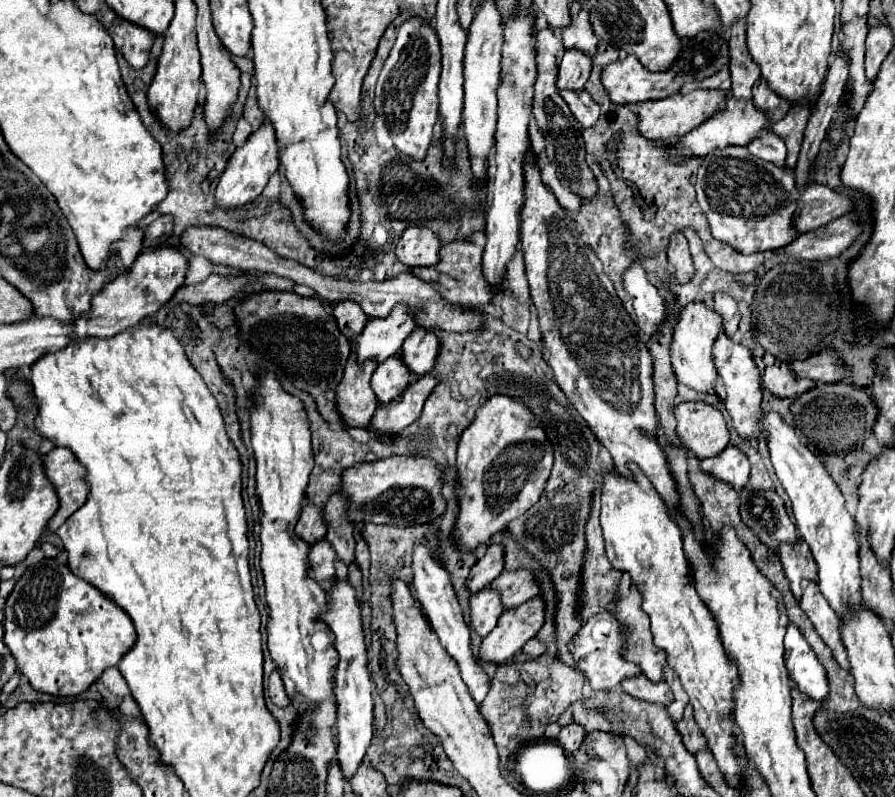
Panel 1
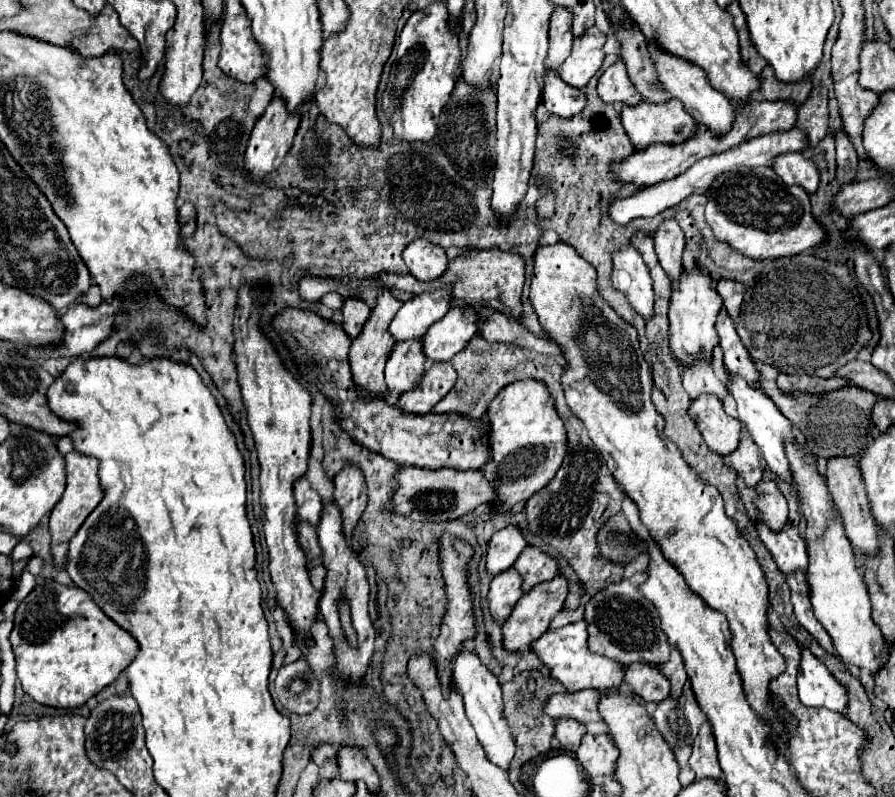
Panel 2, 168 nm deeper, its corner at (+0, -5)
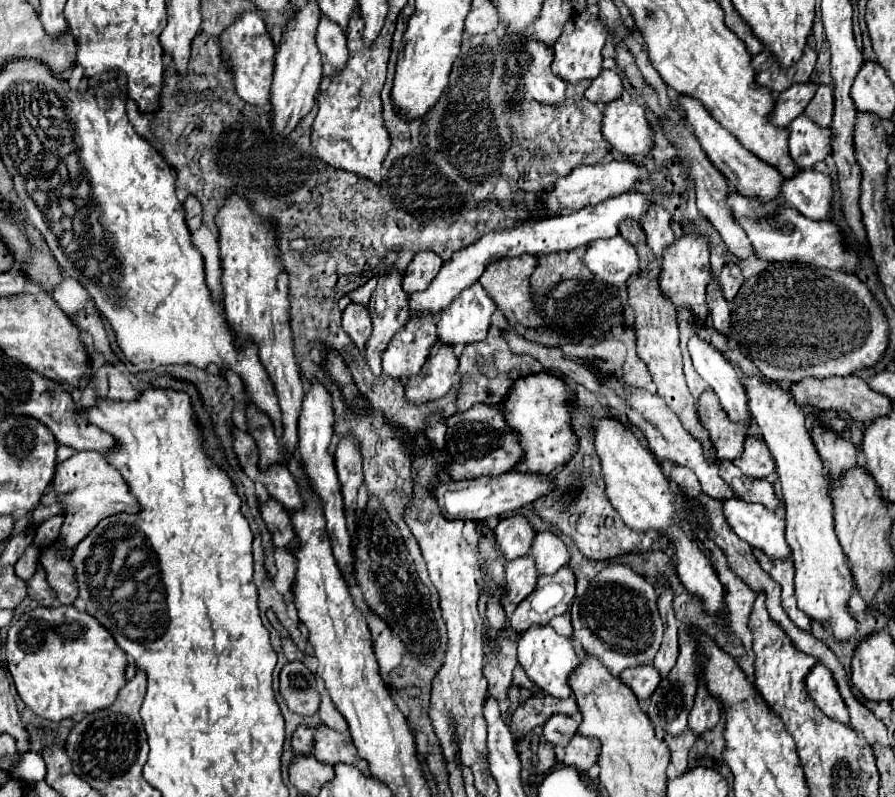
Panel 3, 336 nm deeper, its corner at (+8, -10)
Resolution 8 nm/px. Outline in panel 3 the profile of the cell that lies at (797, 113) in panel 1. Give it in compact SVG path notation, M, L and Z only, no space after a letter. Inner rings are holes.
M819 85L815 97L805 107L805 115L811 121L815 121L817 125L829 127L831 125L831 117L833 117L833 87Z

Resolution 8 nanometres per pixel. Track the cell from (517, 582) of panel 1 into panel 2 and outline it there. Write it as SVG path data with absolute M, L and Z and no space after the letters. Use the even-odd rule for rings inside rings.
M527 546L525 552L521 552L521 556L517 558L517 562L513 566L523 576L523 590L525 592L529 592L539 582L551 580L553 576L559 574L559 562L535 546Z

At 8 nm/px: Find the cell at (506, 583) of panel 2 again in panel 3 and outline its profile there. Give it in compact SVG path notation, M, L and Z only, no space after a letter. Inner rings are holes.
M529 555L509 561L505 565L505 595L503 595L503 599L507 603L517 605L535 589L535 581L537 581L537 569Z

